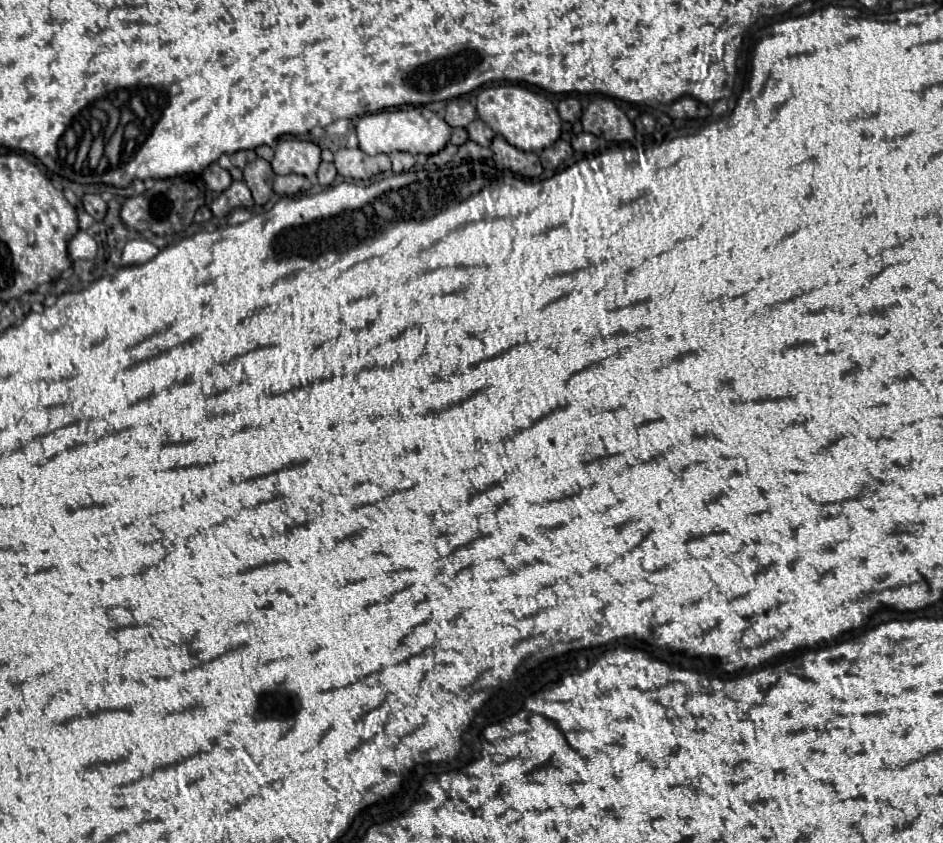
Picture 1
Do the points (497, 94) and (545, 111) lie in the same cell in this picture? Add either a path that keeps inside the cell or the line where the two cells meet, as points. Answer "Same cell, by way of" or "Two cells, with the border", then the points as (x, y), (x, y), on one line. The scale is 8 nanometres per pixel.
Same cell, by way of (511, 90)

